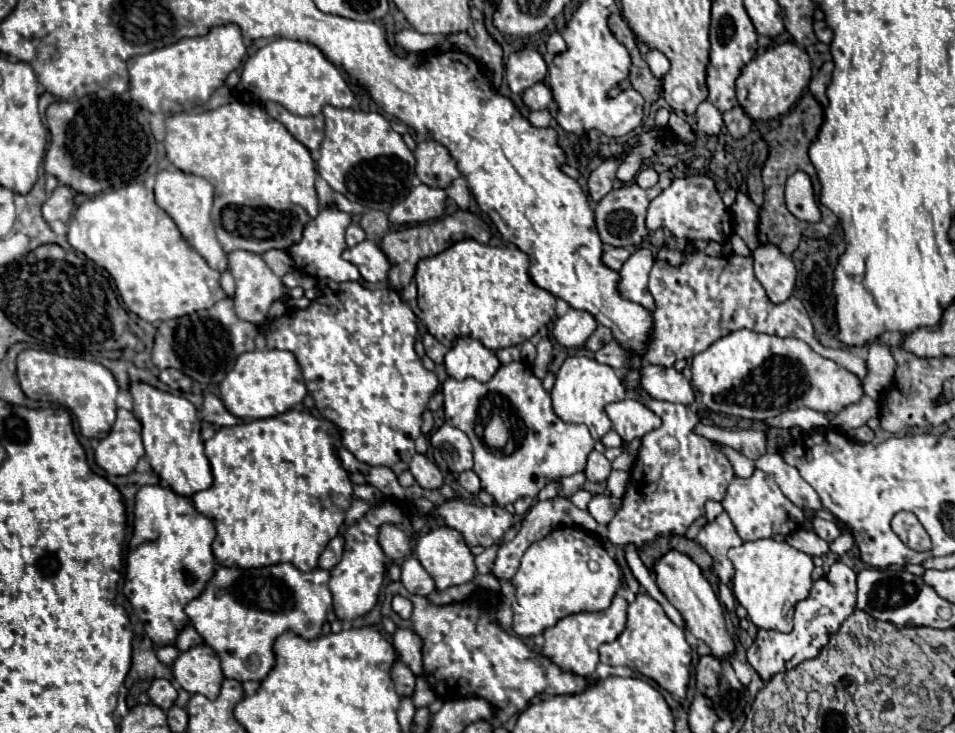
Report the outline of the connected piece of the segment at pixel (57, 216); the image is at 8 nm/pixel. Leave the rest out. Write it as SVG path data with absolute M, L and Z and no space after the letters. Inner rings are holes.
M58 186L42 206L42 216L46 222L62 220L68 222L74 208L74 192L70 186Z

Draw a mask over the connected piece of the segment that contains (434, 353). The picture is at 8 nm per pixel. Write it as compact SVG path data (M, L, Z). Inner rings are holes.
M432 334L424 336L424 348L426 348L426 354L434 360L434 364L444 364L444 356L446 356L448 348L444 344L440 344Z

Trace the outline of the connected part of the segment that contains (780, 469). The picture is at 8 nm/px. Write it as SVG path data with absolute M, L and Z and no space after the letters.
M764 454L756 460L756 468L760 468L762 472L766 472L768 476L772 476L778 484L778 488L782 490L782 494L794 502L800 508L814 508L820 510L820 498L814 492L814 488L800 476L800 472L790 466L780 454Z

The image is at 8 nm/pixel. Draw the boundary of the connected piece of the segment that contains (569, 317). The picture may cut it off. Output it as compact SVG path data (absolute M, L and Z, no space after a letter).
M570 308L562 318L554 322L552 336L560 346L578 348L588 340L588 336L596 330L596 326L598 324L592 318L592 314Z

